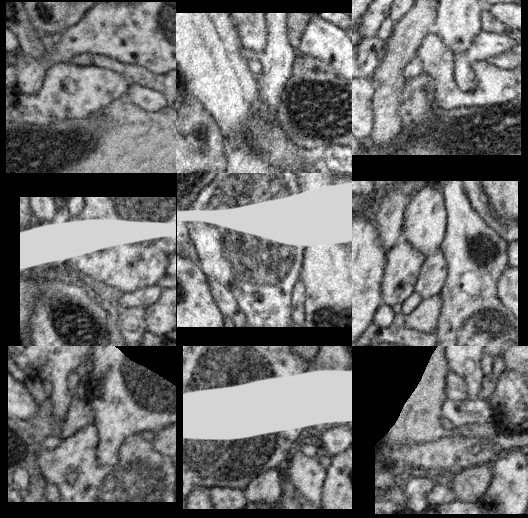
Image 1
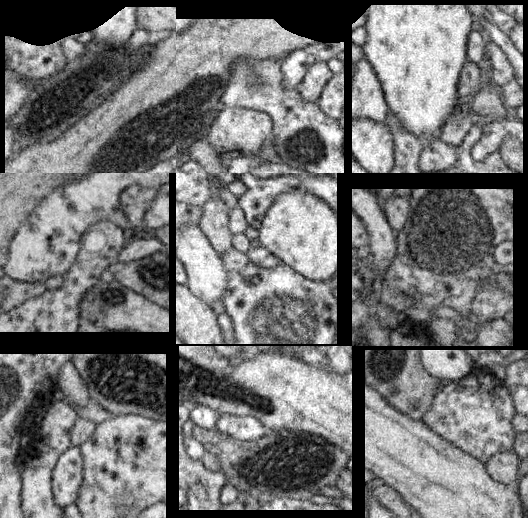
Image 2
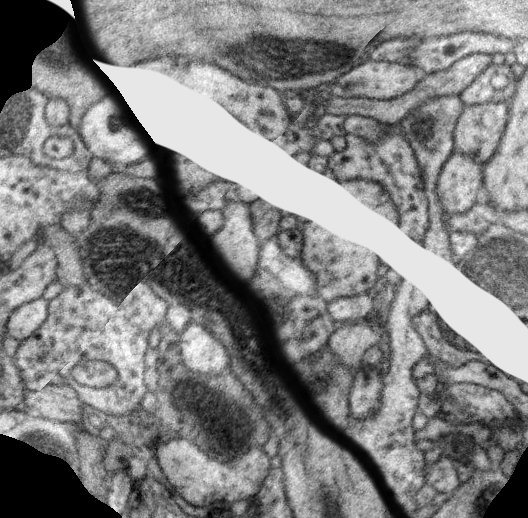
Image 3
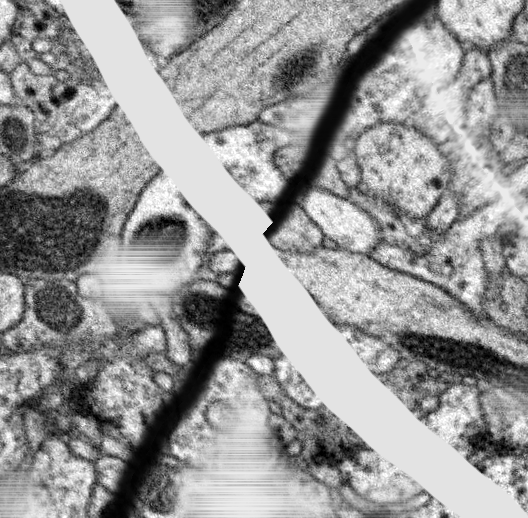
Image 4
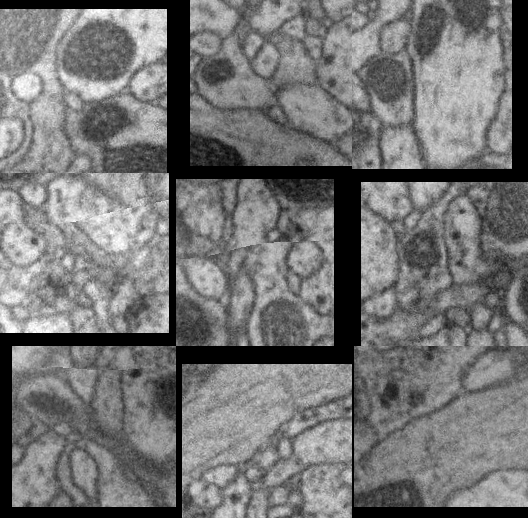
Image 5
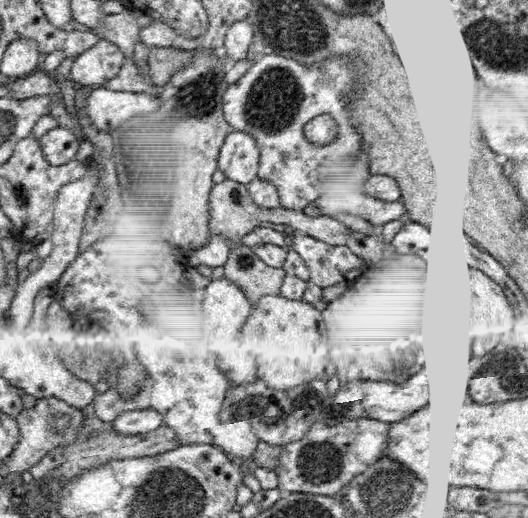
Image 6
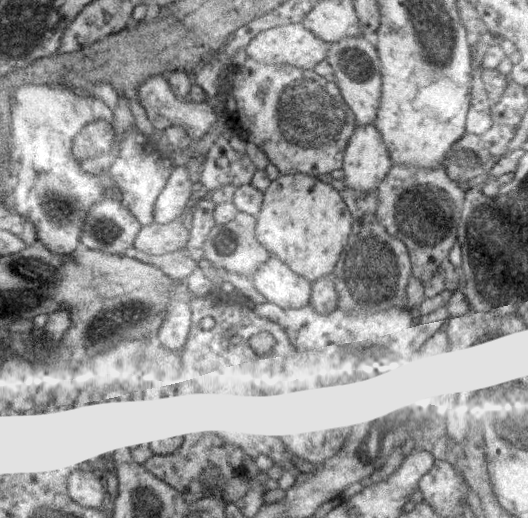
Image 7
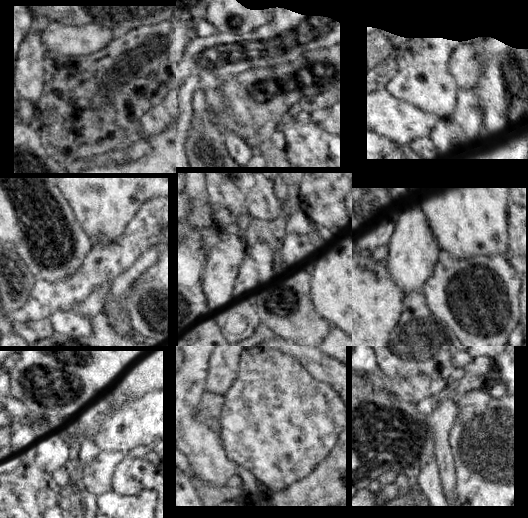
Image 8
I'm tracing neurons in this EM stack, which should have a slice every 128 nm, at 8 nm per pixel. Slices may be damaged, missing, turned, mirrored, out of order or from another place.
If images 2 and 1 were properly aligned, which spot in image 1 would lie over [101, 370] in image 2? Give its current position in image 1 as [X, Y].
[95, 338]

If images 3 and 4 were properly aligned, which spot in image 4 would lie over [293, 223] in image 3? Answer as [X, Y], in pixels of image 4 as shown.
[342, 154]

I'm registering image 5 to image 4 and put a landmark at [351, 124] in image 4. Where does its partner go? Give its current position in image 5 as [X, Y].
[330, 7]

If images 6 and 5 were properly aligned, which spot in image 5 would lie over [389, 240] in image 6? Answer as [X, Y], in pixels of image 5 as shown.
[267, 479]

